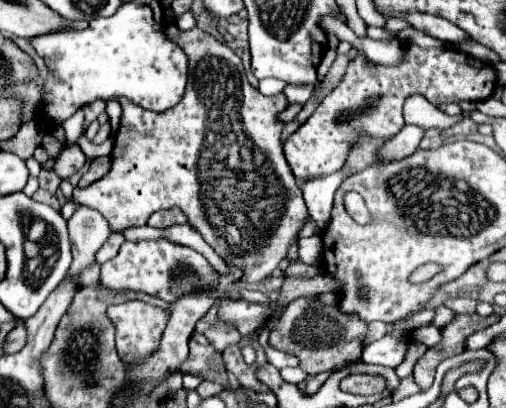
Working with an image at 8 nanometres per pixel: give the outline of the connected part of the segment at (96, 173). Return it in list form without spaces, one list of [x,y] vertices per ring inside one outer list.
[[[111,157],[95,159],[95,161],[89,165],[89,171],[79,179],[79,187],[87,187],[87,185],[99,181],[109,169],[111,169]]]

